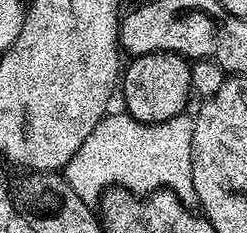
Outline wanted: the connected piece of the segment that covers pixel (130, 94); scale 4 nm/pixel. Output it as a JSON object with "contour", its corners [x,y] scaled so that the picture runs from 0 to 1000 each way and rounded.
{"contour":[[[652,219],[538,240],[522,266],[486,322],[486,425],[494,408],[506,489],[571,528],[644,528],[709,511],[757,472],[753,438],[777,425],[773,275],[741,236],[717,236],[709,219]]]}

